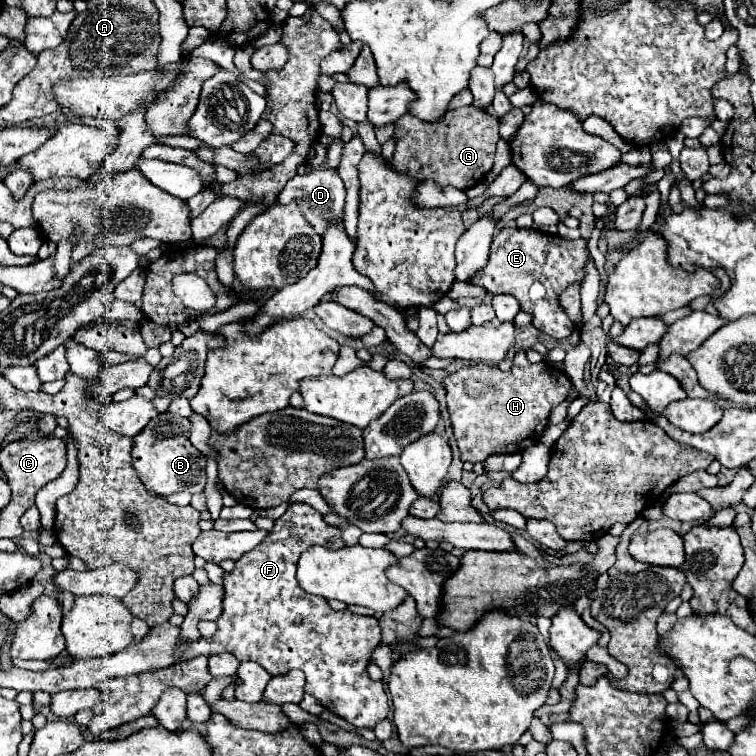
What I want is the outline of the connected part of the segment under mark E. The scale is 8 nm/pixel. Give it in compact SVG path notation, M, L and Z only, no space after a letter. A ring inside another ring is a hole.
M504 227L492 241L490 261L478 271L470 283L484 287L488 293L514 295L524 313L532 315L532 325L550 337L564 339L574 331L574 323L560 307L560 293L572 283L584 281L584 267L588 263L588 241L568 241L558 235L548 235L538 229L510 229Z

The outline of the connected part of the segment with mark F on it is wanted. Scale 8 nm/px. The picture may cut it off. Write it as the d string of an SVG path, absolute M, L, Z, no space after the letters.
M294 503L288 511L276 521L274 529L266 535L266 539L254 547L250 553L242 555L236 561L236 569L226 575L226 595L224 595L224 611L220 615L218 633L212 639L202 639L184 651L182 659L192 659L198 655L220 655L232 653L238 661L256 661L270 675L282 675L292 669L300 669L306 675L306 693L314 695L320 705L338 717L346 719L354 727L374 729L382 719L388 717L388 695L382 687L382 681L372 681L366 673L368 663L372 661L372 653L380 643L380 625L376 617L354 615L350 611L334 611L324 597L308 595L296 581L296 563L312 545L324 545L330 549L342 549L344 541L340 531L328 523L324 523L322 515L306 503Z

